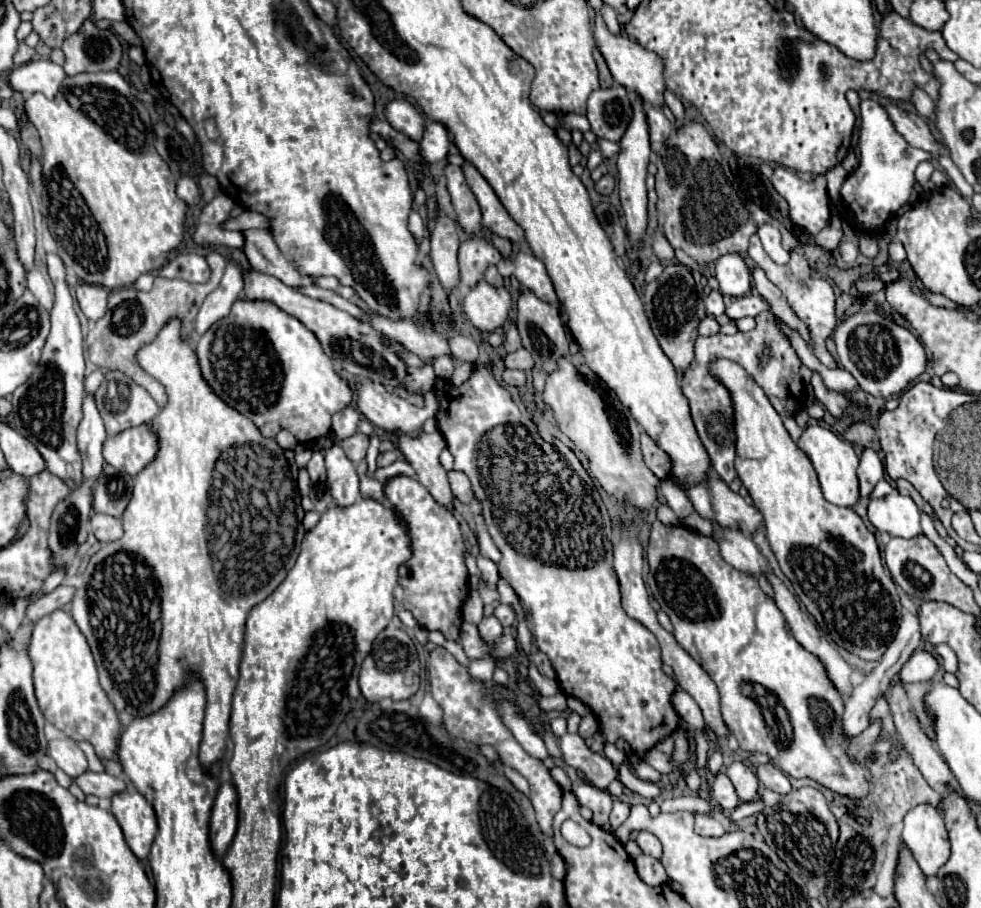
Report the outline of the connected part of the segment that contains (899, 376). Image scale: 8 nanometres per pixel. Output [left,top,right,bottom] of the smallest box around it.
[834,311,926,397]

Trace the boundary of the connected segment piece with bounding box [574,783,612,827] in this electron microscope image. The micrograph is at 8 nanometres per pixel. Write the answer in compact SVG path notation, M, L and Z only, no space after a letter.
M582 783L582 785L574 787L574 795L578 797L578 801L582 805L592 809L592 813L594 813L592 823L596 823L600 827L604 823L608 823L608 815L612 811L612 795L608 791L602 791L590 783Z

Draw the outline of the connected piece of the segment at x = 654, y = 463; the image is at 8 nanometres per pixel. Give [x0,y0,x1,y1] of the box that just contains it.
[642,433,672,477]

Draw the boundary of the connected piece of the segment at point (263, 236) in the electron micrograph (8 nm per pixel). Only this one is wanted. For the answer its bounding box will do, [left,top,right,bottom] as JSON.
[242,229,316,287]

